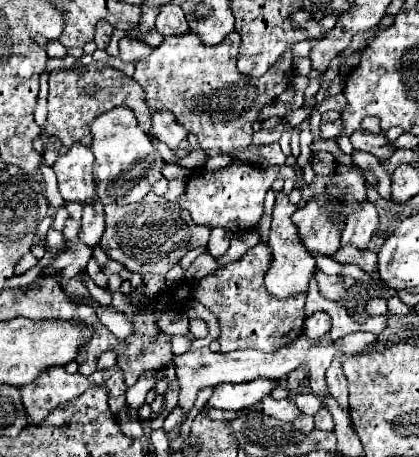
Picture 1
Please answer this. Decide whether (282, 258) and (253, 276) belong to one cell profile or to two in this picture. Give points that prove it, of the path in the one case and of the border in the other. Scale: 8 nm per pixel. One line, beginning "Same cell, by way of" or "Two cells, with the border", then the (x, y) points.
Two cells, with the border (268, 244), (272, 259), (268, 264), (268, 271), (264, 274), (264, 288), (267, 288), (267, 291), (273, 297), (280, 300), (306, 296)

